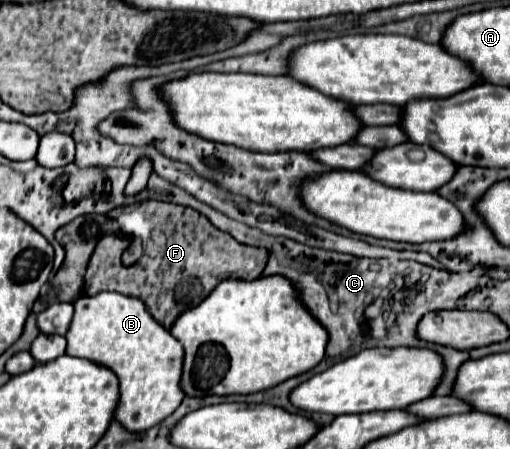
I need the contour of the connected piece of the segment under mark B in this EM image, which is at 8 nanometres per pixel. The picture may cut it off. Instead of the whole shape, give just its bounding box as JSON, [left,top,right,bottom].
[66,291,186,431]

